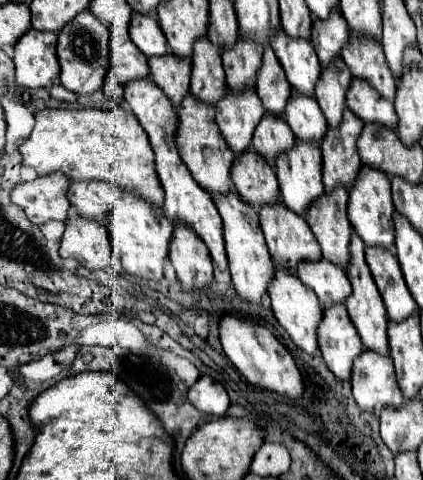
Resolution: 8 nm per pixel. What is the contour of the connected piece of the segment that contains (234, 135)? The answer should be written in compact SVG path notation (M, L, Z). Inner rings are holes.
M228 90L226 96L214 106L214 110L216 124L228 148L232 148L234 156L246 154L252 148L254 130L264 116L264 108L256 92L244 92L236 96Z

